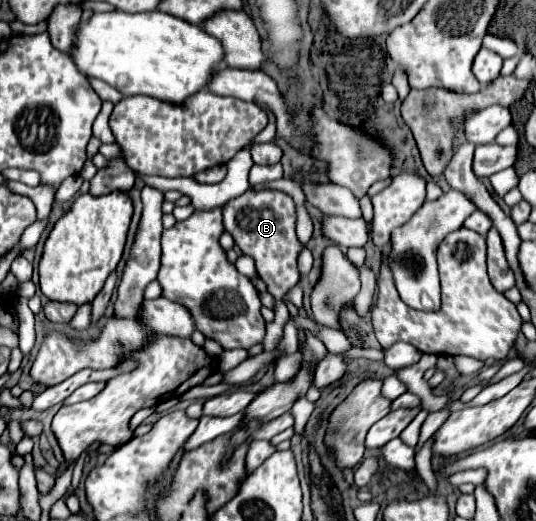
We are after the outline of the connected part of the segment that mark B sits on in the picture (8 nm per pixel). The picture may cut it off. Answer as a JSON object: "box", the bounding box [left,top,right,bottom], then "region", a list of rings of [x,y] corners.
{"box":[223,190,303,352],"region":[[[247,190],[223,206],[225,230],[235,238],[235,244],[239,246],[239,250],[243,254],[249,254],[255,258],[259,278],[267,284],[267,290],[277,300],[275,320],[271,324],[267,324],[263,352],[273,352],[279,346],[279,342],[283,338],[283,326],[289,320],[287,306],[283,304],[281,298],[301,280],[301,274],[297,268],[297,256],[301,254],[303,244],[297,240],[295,222],[297,222],[295,202],[291,196],[287,196],[285,192],[279,192],[279,190],[261,190],[261,192]]]}

